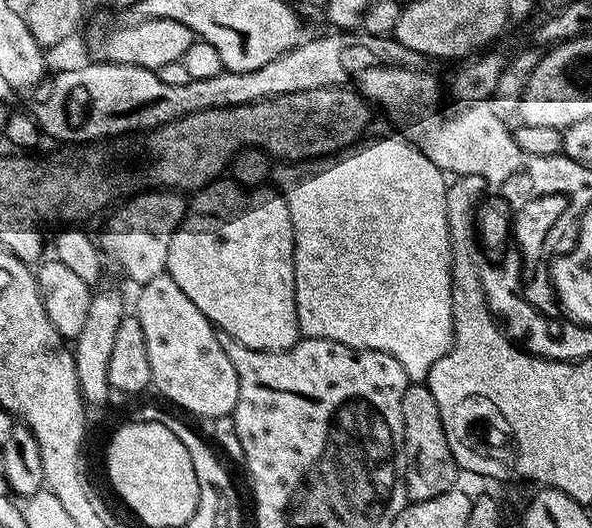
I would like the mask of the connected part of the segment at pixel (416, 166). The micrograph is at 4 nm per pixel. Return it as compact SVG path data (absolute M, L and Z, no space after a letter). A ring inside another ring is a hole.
M378 138L367 146L355 145L326 161L311 161L309 164L278 164L272 170L272 182L288 204L288 216L292 216L294 233L294 271L296 272L296 312L298 328L305 337L323 338L350 346L354 350L379 350L400 360L407 379L414 384L425 383L432 364L450 351L454 342L452 320L452 264L454 257L450 251L448 232L448 178L424 152L410 145L405 138Z

